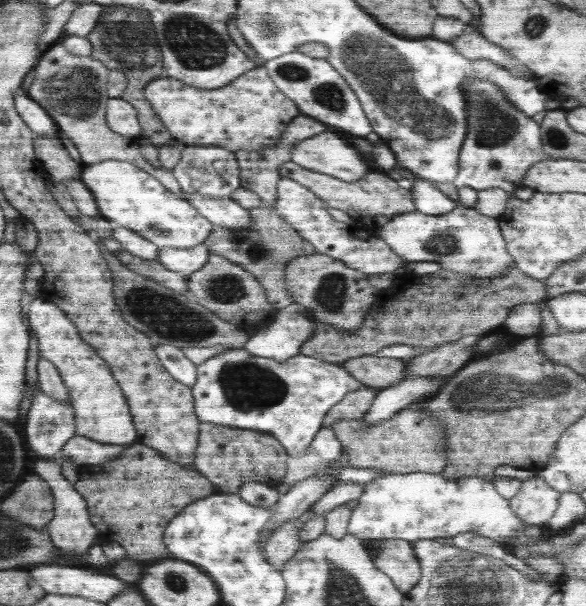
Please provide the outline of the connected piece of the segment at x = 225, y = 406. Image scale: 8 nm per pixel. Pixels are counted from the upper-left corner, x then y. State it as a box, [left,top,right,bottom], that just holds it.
[191,349,366,456]

